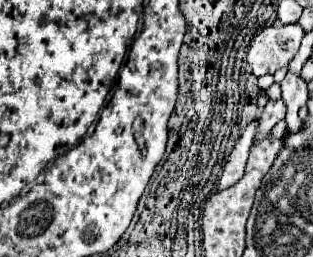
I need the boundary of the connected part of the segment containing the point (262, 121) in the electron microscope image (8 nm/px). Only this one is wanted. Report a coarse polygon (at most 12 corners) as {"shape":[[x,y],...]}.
{"shape":[[269,100],[259,116],[257,138],[285,118],[285,102]]}

